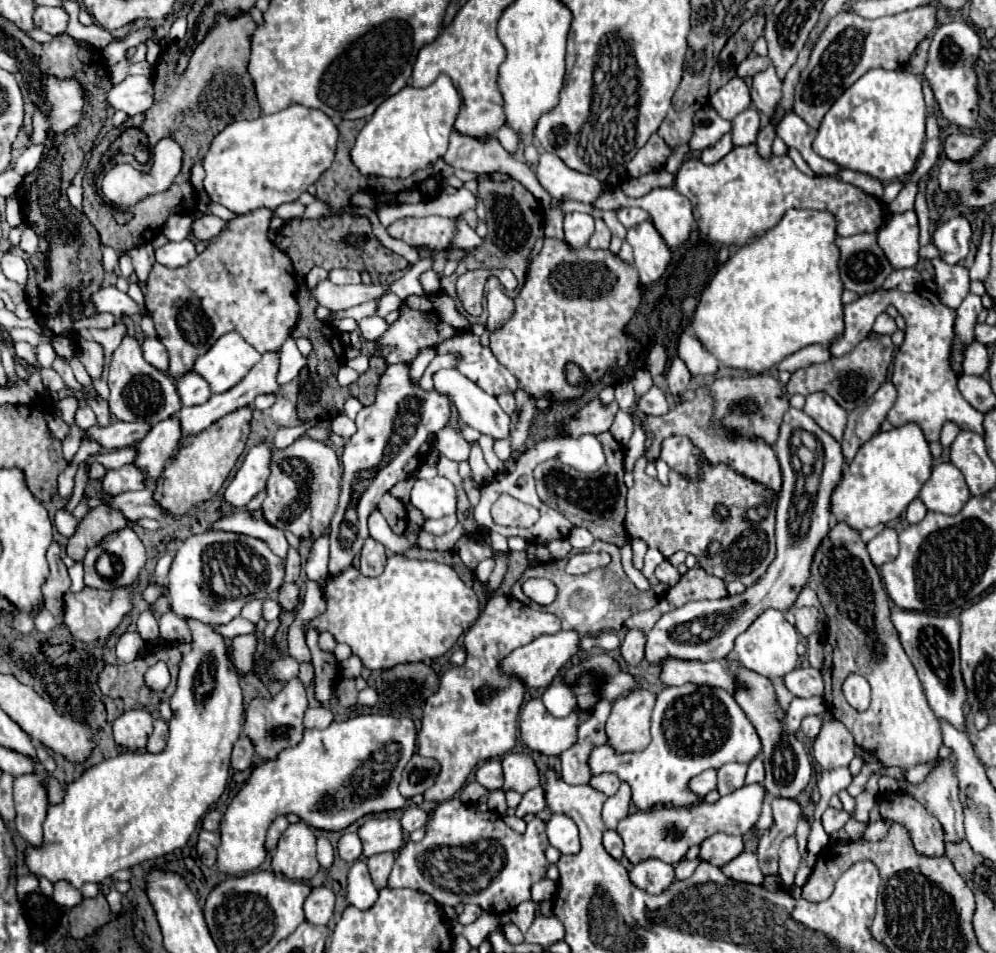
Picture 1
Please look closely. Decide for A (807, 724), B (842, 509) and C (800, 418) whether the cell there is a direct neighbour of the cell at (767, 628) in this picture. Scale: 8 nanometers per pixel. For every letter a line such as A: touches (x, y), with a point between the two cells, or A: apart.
A: apart
B: apart
C: touches (752, 622)

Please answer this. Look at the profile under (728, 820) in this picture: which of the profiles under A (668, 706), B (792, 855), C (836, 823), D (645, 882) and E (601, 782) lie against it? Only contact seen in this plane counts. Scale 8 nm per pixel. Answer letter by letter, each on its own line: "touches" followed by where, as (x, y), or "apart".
A: touches (669, 805)
B: apart
C: apart
D: touches (654, 858)
E: apart

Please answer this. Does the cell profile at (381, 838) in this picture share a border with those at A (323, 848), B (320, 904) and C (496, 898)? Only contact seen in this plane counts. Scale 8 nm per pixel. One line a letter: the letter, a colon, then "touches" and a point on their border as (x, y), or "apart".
A: apart
B: apart
C: touches (401, 846)

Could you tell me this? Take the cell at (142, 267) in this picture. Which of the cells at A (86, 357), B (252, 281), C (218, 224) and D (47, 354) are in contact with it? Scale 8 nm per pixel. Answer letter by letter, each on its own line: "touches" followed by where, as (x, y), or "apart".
A: apart
B: touches (148, 274)
C: apart
D: apart

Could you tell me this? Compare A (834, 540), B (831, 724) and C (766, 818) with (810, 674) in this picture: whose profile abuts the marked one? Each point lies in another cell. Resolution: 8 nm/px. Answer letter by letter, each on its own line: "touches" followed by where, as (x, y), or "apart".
A: touches (823, 682)
B: apart
C: apart

